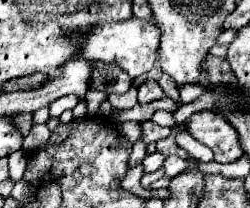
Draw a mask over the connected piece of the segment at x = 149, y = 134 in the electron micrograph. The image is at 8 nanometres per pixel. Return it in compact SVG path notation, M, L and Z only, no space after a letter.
M150 120L148 122L142 122L140 128L142 128L142 138L144 138L146 144L158 142L158 140L170 136L170 128L162 128L162 126L158 126L158 124L150 122Z

